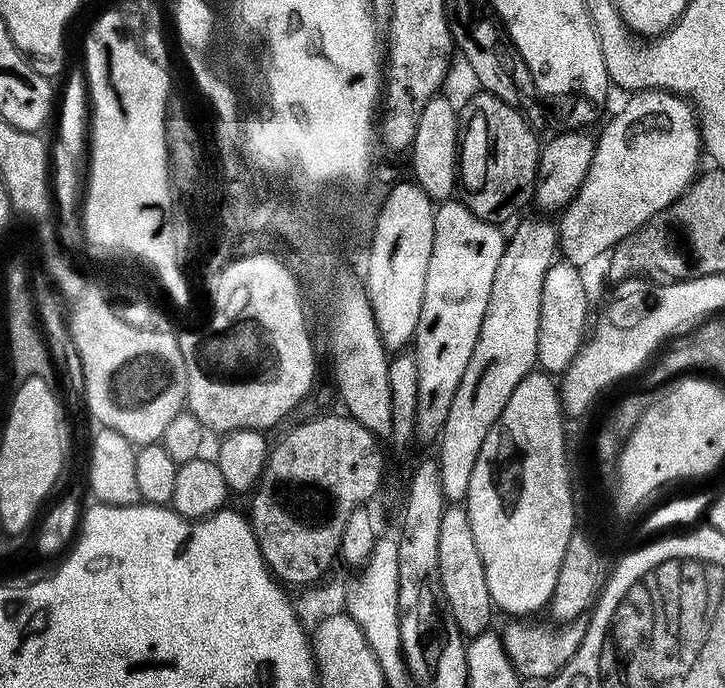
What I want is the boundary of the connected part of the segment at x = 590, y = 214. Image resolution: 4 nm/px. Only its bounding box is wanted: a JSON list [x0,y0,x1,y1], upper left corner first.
[558,91,702,266]

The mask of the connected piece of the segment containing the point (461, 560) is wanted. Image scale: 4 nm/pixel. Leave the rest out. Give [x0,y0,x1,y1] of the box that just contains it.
[438,502,494,638]

